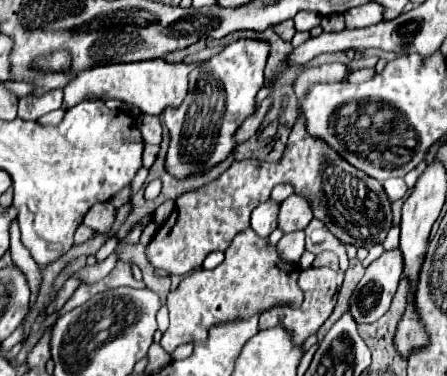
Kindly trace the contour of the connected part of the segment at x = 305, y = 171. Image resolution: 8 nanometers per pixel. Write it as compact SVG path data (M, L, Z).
M299 118L291 130L285 154L275 166L265 166L261 160L233 162L219 180L177 198L171 218L165 220L145 248L149 264L169 274L187 274L201 268L209 252L225 252L229 248L231 240L249 226L251 210L259 206L259 202L265 202L271 196L271 190L283 182L291 182L295 194L303 194L311 202L313 216L325 222L329 232L333 232L343 244L371 248L381 244L393 226L391 202L383 186L373 178L367 178L361 170L349 166L349 162L339 158L333 150L327 150L327 146L315 138L307 136L303 118Z

